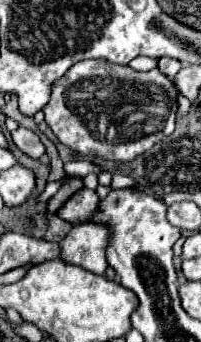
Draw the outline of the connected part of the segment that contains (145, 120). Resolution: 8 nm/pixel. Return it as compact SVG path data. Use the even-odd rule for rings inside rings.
M103 59L75 63L59 81L53 83L51 99L43 107L45 123L65 147L81 155L99 155L111 161L131 161L137 155L143 155L143 151L149 151L163 137L171 135L175 129L175 111L177 89L159 69L139 73L131 67L111 65Z

